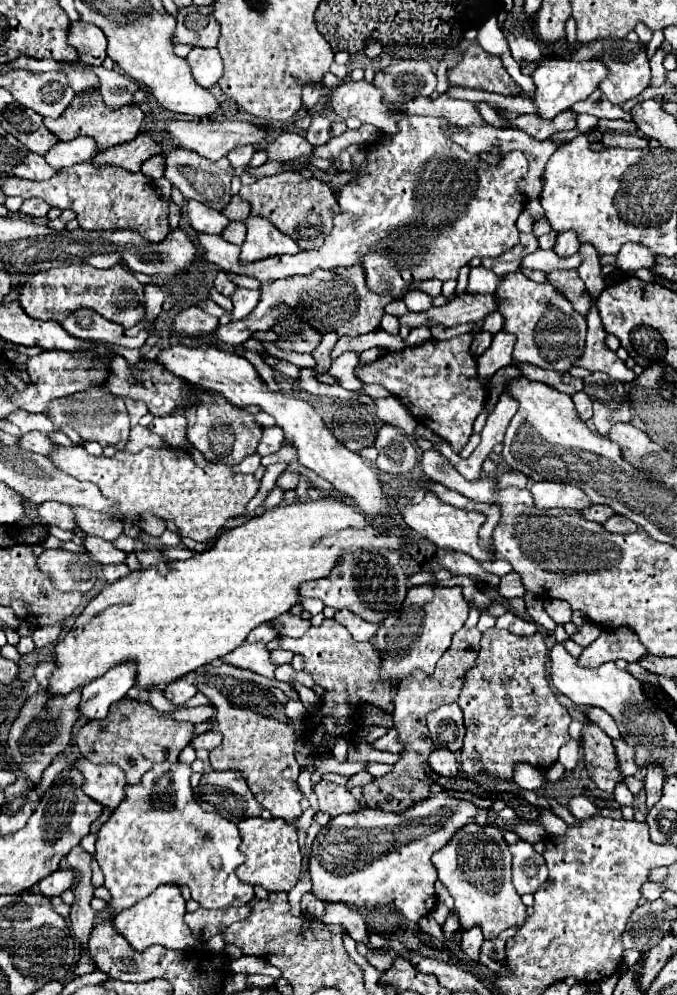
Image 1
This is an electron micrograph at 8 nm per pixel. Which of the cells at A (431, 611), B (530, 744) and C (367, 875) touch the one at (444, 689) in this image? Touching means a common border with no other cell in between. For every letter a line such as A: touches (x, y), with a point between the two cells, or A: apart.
A: touches (435, 664)
B: touches (471, 668)
C: touches (396, 813)

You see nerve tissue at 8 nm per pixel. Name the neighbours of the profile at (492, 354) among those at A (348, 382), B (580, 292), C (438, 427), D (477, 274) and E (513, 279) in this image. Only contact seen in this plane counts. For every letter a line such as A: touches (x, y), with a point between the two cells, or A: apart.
A: apart
B: apart
C: touches (477, 371)
D: apart
E: touches (514, 343)

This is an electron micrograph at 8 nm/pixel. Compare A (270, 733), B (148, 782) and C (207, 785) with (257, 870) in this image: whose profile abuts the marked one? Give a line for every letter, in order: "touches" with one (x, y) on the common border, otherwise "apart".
A: touches (283, 820)
B: touches (243, 860)
C: touches (247, 818)

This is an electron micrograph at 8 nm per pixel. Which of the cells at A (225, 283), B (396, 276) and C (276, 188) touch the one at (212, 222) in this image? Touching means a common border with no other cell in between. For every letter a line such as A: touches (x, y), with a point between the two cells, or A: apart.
A: apart
B: touches (208, 234)
C: apart

